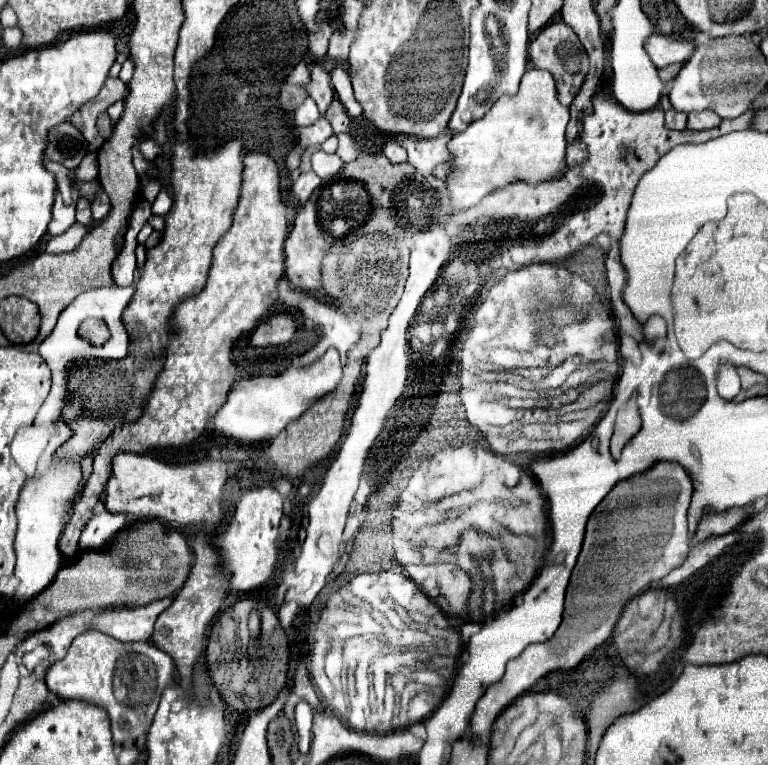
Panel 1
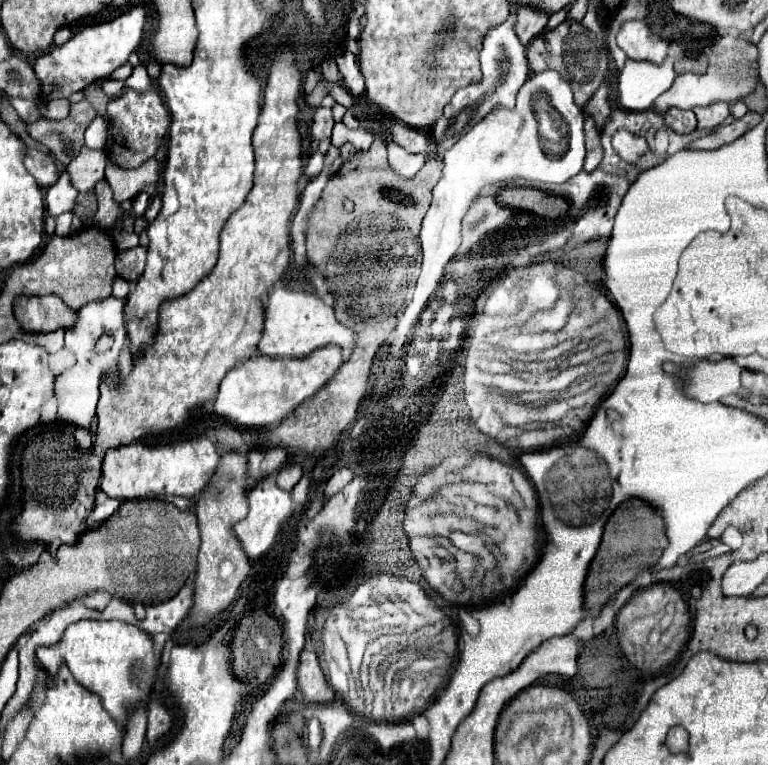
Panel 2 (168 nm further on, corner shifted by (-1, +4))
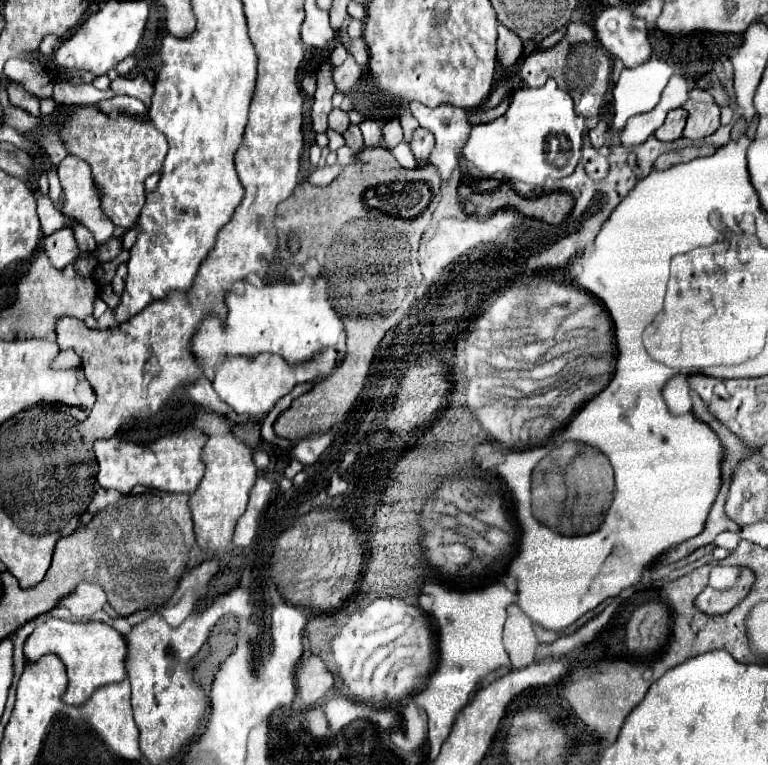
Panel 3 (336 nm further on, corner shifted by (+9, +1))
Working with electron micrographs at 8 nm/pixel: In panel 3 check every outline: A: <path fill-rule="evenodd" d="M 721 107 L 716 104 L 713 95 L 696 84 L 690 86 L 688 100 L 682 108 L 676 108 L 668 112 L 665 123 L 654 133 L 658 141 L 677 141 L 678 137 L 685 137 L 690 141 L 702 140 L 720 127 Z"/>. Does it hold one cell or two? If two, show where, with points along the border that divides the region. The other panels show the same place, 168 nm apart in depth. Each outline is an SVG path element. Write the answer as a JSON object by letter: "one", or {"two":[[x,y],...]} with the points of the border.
{"A":{"two":[[682,108],[686,111],[686,118],[681,136]]}}

